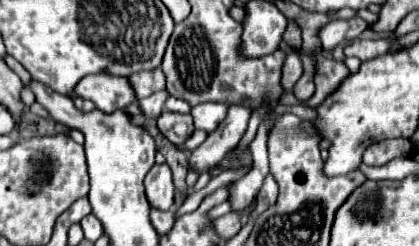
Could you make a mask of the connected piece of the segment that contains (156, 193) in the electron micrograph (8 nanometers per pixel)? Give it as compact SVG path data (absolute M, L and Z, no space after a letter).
M155 163L151 171L145 177L145 195L151 203L151 207L167 211L173 203L173 177L167 163Z

